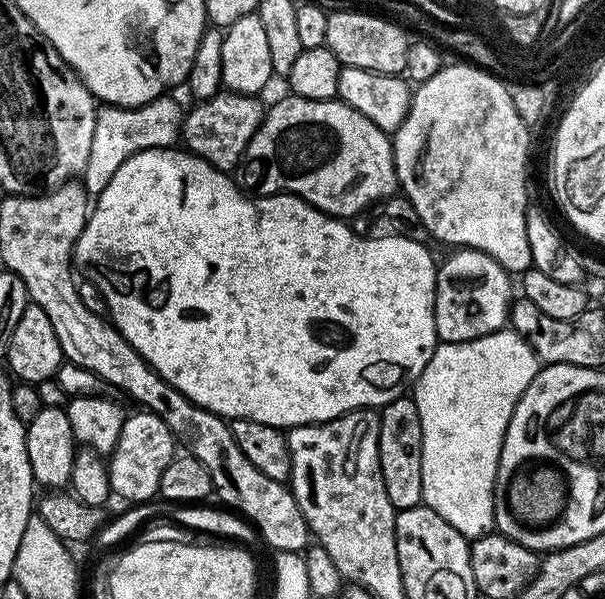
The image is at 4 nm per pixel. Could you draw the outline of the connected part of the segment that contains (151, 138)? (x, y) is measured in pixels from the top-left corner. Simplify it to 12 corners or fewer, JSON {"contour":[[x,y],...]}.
{"contour":[[173,96],[98,107],[81,175],[101,194],[137,151],[172,147],[184,109]]}

